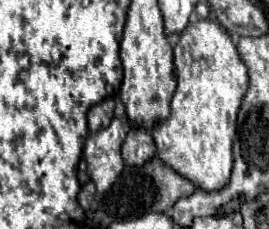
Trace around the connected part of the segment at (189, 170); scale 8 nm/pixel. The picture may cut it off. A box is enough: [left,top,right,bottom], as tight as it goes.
[152,19,248,191]

